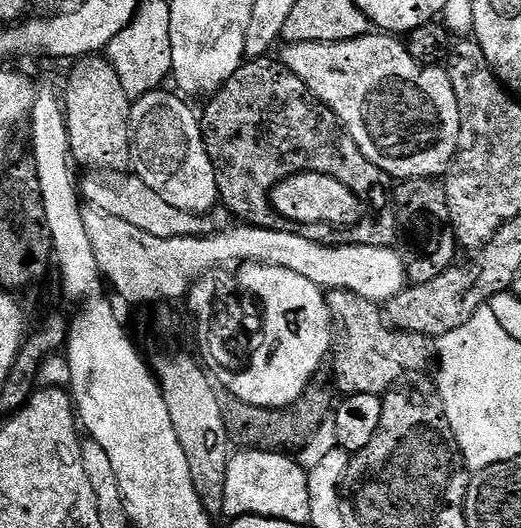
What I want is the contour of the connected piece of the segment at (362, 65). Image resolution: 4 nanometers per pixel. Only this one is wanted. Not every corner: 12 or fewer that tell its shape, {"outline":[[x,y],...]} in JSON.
{"outline":[[371,32],[281,62],[391,179],[437,179],[460,140],[442,66]]}

